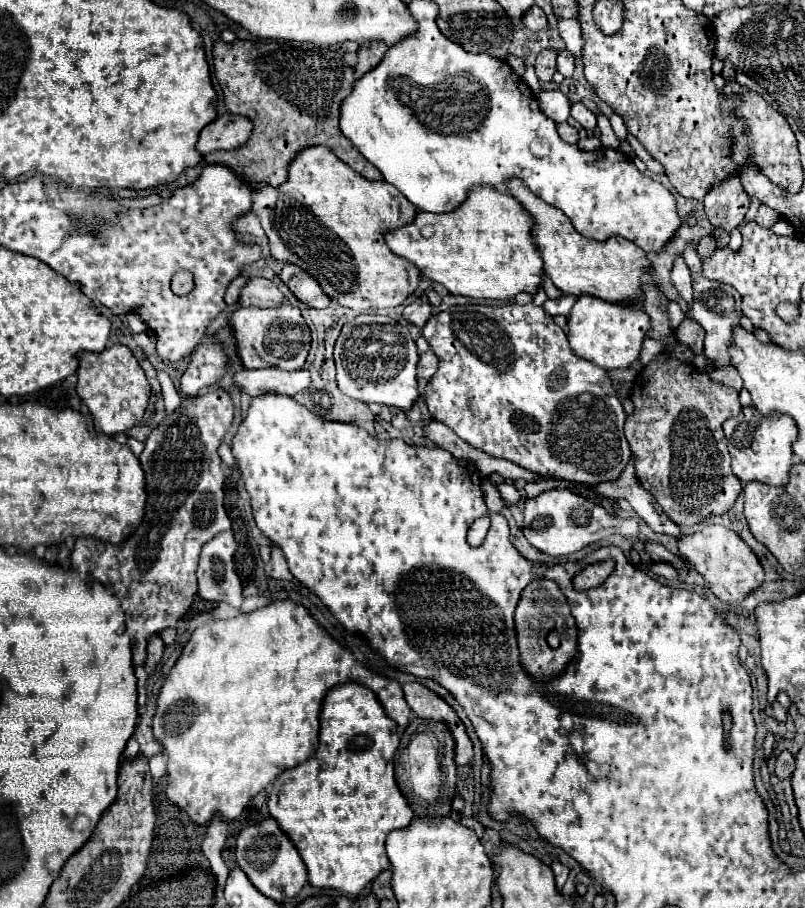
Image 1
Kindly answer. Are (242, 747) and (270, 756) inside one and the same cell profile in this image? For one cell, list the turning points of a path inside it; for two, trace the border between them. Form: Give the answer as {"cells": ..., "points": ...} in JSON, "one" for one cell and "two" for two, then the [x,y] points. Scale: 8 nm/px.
{"cells":"one","points":[[256,748]]}

